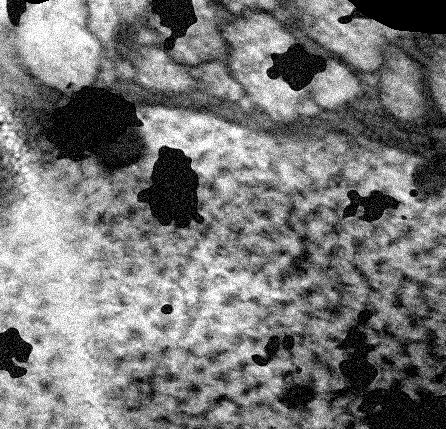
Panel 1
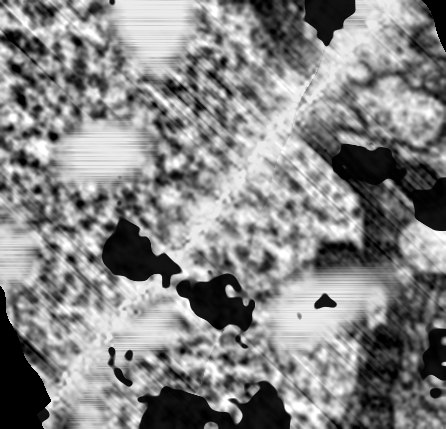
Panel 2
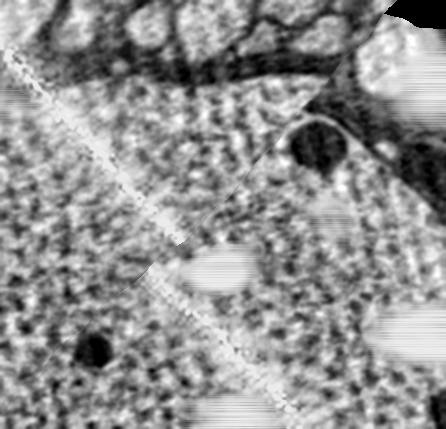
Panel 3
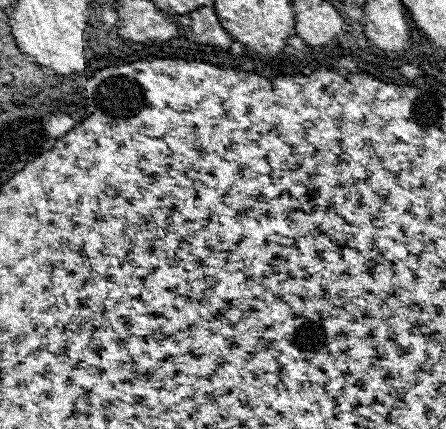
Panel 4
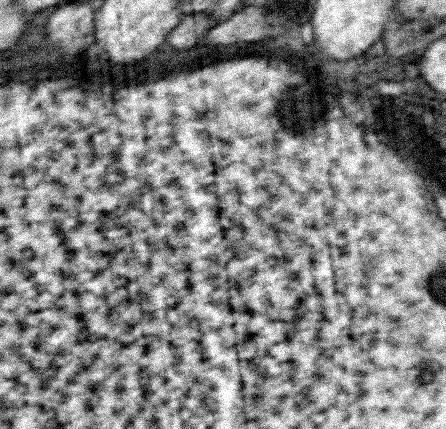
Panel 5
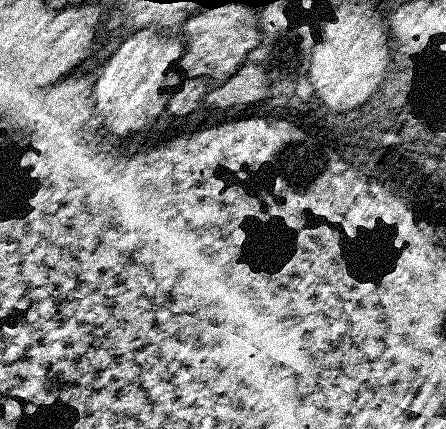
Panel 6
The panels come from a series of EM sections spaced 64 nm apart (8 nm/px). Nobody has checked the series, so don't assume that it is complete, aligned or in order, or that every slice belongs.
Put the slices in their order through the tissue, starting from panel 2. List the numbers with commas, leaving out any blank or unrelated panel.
2, 5, 6, 1, 3, 4

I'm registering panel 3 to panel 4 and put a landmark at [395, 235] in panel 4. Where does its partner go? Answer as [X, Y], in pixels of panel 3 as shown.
[43, 211]

